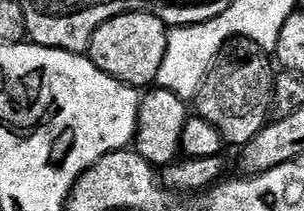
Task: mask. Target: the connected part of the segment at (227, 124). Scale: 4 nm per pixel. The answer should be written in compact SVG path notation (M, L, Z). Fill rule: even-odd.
M269 53L250 54L242 63L232 67L228 73L222 74L218 78L218 86L214 87L200 102L199 115L206 122L212 123L221 135L225 145L238 146L244 148L251 140L260 133L271 121L272 107L275 105L275 79L276 74L270 71Z

